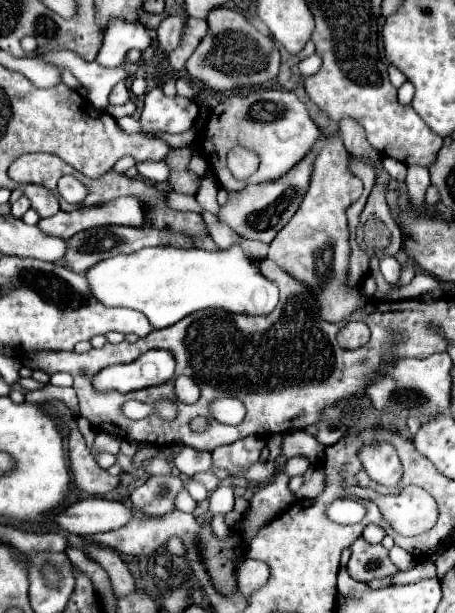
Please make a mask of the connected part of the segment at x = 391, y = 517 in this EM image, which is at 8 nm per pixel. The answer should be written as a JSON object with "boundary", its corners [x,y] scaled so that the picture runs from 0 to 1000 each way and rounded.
{"boundary":[[[756,793],[758,801],[785,812],[815,812],[833,822],[859,858],[886,874],[912,874],[956,858],[965,832],[960,819],[916,793],[890,793],[873,809],[833,809],[813,796]]]}

